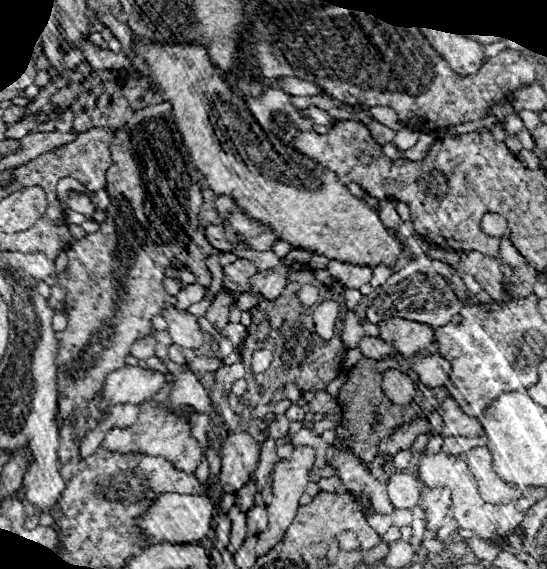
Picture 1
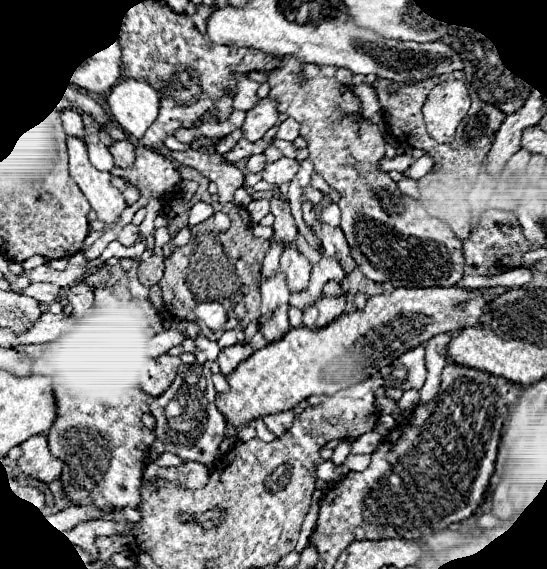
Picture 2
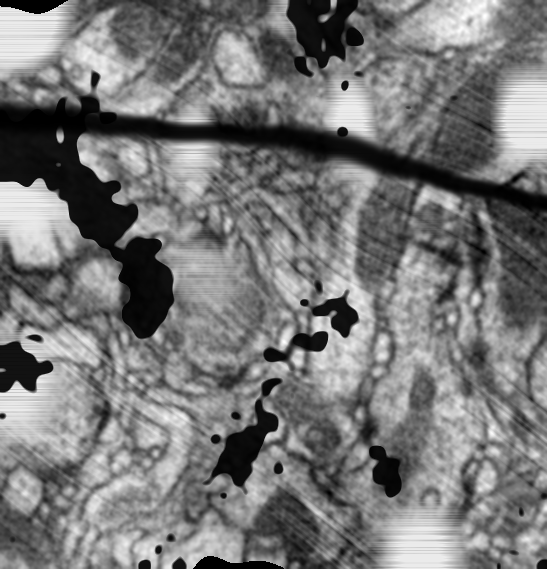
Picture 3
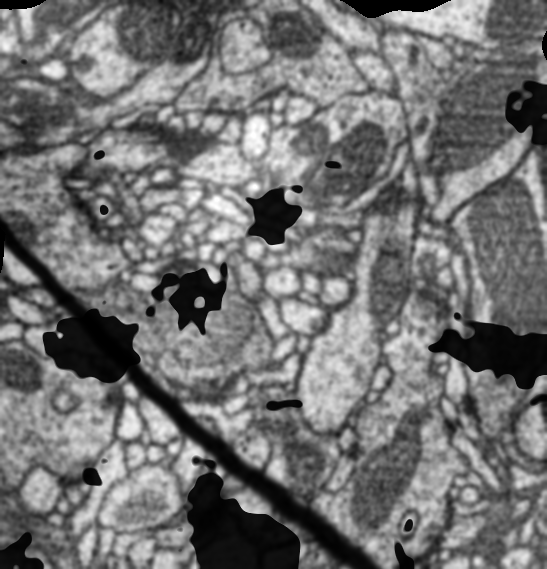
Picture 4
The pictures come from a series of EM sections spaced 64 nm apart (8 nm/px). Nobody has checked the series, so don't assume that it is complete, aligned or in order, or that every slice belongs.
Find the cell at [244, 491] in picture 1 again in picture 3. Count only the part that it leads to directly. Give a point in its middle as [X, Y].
[56, 289]

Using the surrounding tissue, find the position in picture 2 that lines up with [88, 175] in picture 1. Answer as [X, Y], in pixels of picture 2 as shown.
[431, 190]

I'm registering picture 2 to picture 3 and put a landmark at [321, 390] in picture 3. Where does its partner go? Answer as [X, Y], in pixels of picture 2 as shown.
[217, 398]

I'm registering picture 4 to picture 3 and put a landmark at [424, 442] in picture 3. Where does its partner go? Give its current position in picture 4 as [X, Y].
[408, 467]

